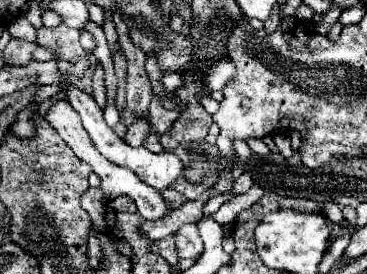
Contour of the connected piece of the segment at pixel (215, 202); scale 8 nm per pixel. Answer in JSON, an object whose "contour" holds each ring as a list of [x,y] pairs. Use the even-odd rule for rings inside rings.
{"contour":[[[225,193],[225,195],[215,195],[215,197],[211,197],[209,201],[207,201],[207,205],[203,207],[203,213],[205,215],[213,215],[225,201],[229,201],[229,199],[233,199],[235,195],[233,193]]]}

